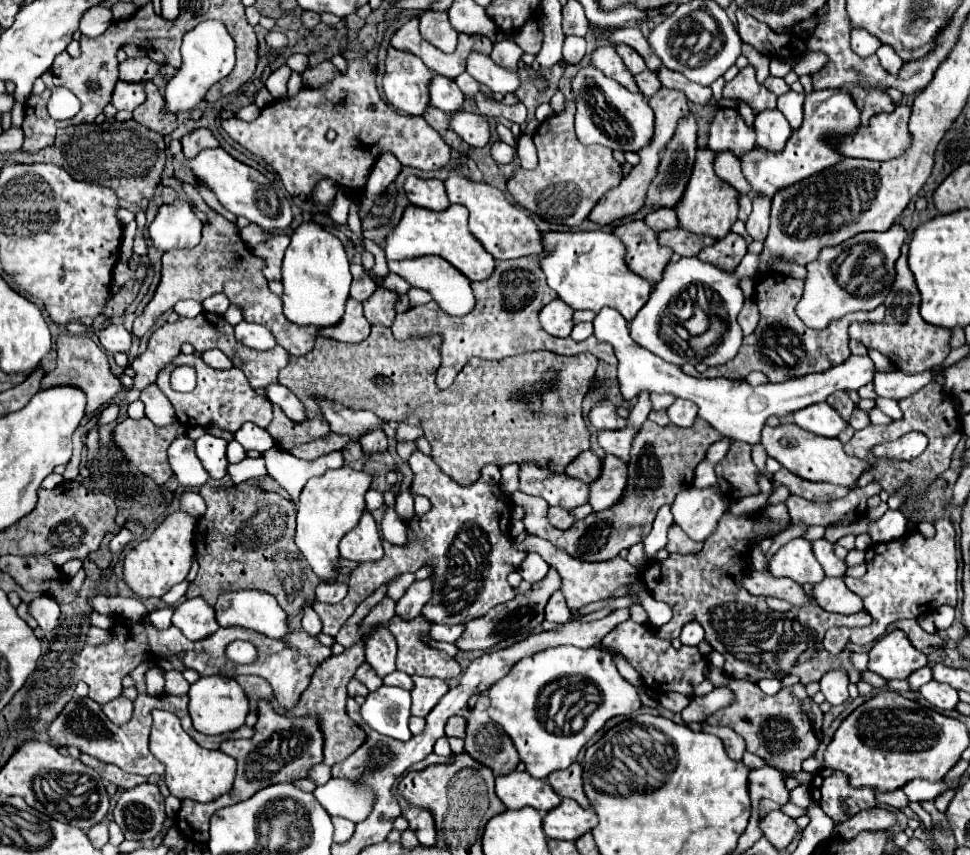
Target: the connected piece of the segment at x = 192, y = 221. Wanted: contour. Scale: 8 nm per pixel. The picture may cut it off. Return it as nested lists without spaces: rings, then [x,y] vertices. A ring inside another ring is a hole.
[[[180,198],[174,204],[164,204],[158,208],[152,224],[148,226],[148,238],[152,246],[160,252],[172,248],[194,248],[198,246],[202,234],[202,222],[190,208],[190,200]]]

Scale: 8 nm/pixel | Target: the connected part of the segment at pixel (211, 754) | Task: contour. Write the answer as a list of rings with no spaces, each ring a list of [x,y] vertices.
[[[154,710],[152,712],[154,724],[150,734],[150,752],[166,766],[164,780],[168,784],[168,790],[172,796],[184,800],[196,800],[196,802],[210,802],[214,798],[220,798],[232,788],[234,776],[236,776],[236,760],[220,750],[206,750],[198,746],[180,726],[178,718],[166,710]]]

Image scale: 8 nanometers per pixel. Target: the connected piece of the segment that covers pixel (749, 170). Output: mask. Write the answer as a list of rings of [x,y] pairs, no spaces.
[[[834,88],[810,92],[806,94],[804,100],[804,120],[798,130],[792,130],[792,136],[788,138],[784,150],[772,152],[762,146],[754,146],[752,150],[740,156],[744,178],[752,186],[754,194],[772,198],[776,192],[842,162],[844,156],[838,152],[834,144],[836,140],[846,138],[848,134],[858,130],[858,126],[860,126],[860,110],[856,110],[854,102],[850,102],[850,94]]]

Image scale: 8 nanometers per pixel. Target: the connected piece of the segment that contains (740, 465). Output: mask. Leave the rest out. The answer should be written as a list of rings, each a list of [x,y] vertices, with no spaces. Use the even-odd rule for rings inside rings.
[[[734,440],[726,458],[716,466],[718,478],[726,480],[734,488],[738,488],[738,496],[758,494],[760,488],[757,483],[759,470],[751,457],[751,446],[746,442]]]

